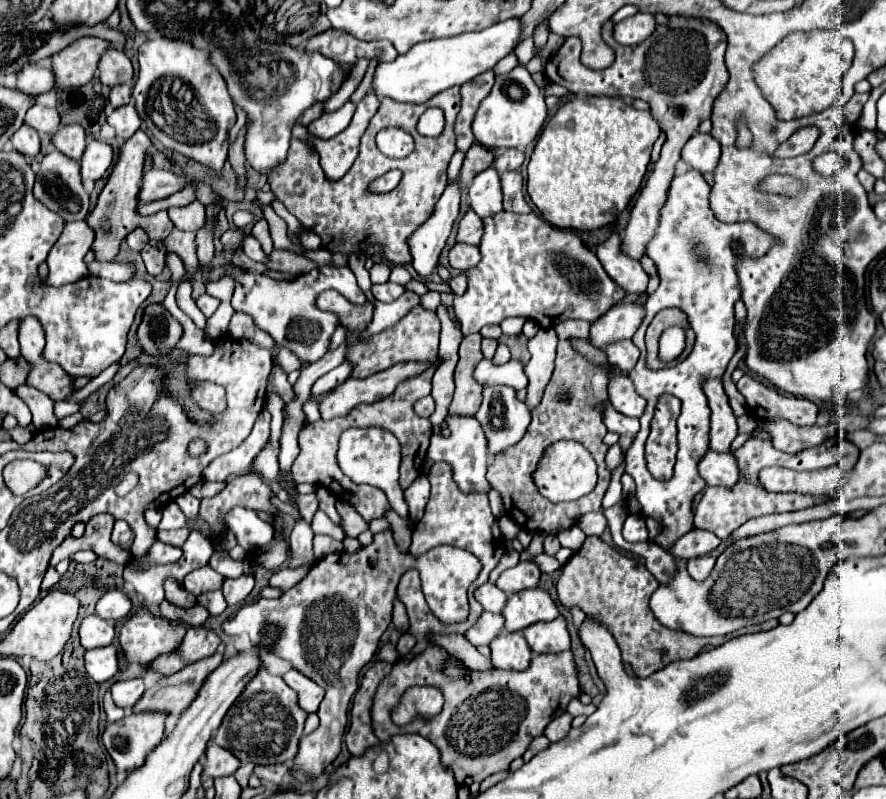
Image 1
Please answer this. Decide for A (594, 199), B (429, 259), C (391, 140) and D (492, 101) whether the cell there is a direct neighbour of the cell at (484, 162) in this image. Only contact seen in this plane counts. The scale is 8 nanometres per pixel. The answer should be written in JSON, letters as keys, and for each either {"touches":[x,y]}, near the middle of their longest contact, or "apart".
{"A":"apart","B":{"touches":[459,187]},"C":"apart","D":{"touches":[483,146]}}

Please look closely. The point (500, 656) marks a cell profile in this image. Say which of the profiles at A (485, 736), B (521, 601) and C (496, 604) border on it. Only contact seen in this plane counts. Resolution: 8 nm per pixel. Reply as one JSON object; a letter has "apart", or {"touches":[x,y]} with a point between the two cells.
{"A":{"touches":[514,670]},"B":{"touches":[512,631]},"C":"apart"}

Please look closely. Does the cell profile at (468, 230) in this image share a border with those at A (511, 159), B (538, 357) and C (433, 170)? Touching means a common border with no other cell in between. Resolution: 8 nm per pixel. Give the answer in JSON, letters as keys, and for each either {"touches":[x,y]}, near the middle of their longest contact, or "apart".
{"A":"apart","B":"apart","C":"apart"}

